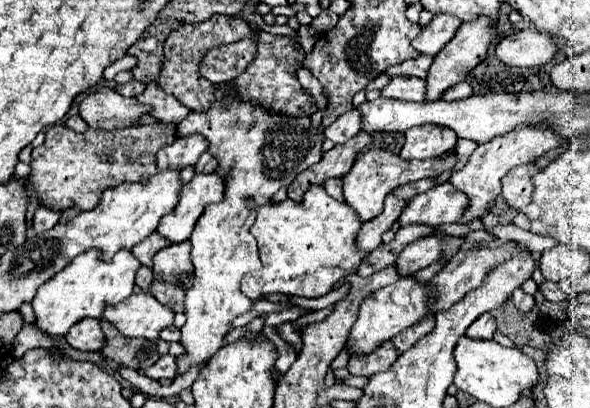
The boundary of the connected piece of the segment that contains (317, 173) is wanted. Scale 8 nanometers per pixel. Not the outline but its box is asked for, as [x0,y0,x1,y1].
[288,132,372,202]

